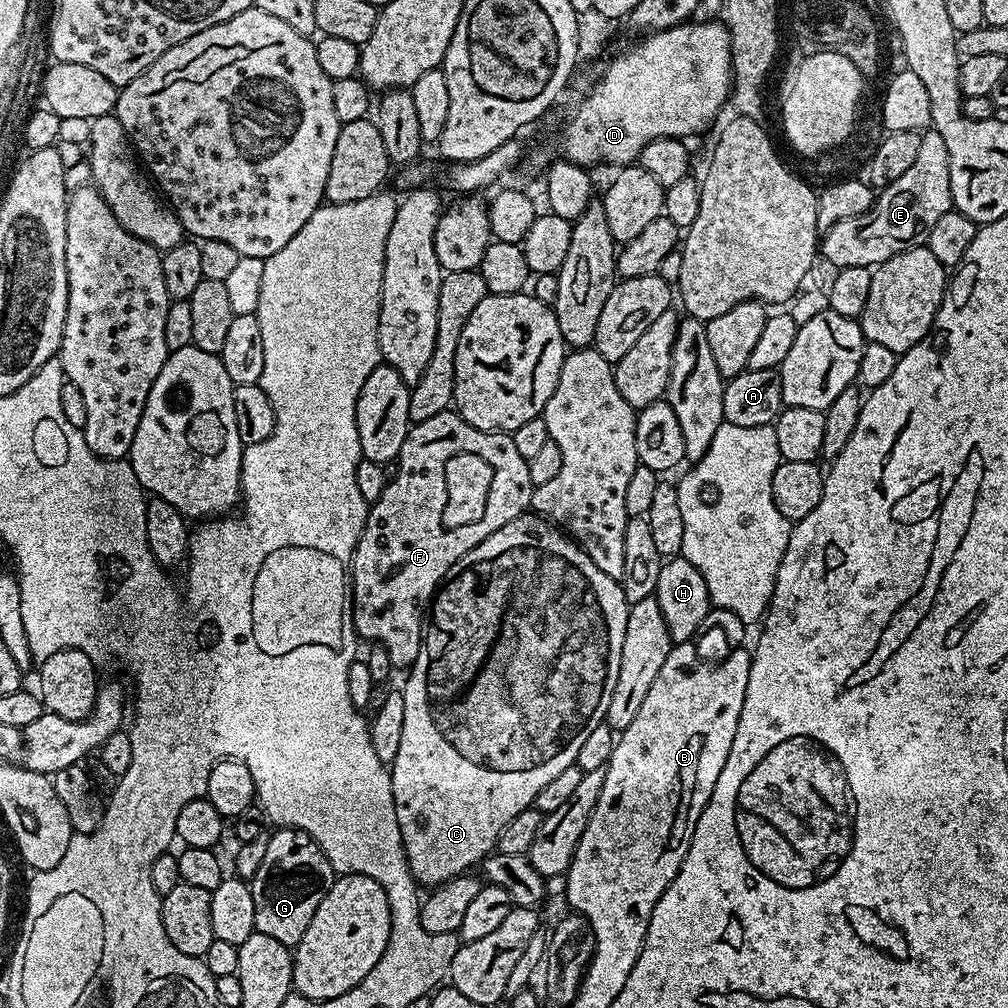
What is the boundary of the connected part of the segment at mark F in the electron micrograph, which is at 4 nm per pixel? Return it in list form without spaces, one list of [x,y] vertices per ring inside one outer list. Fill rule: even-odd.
[[[455,410],[413,423],[395,460],[398,475],[370,505],[356,549],[352,551],[350,595],[357,637],[361,641],[373,640],[373,645],[384,648],[393,668],[408,670],[418,658],[426,631],[426,613],[450,566],[490,538],[490,534],[502,530],[506,522],[525,515],[532,502],[533,487],[528,461],[518,454],[509,433],[478,430]],[[462,450],[464,456],[474,458],[482,452],[496,466],[496,488],[486,520],[480,526],[452,530],[452,526],[444,528],[450,500],[446,482],[442,480],[442,506],[436,506],[436,488],[432,492],[430,486],[436,486],[436,472],[442,472],[454,460],[452,456],[460,458]]]

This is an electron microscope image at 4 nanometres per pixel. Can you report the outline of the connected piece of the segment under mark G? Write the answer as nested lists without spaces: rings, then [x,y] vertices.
[[[277,827],[276,833],[268,836],[266,854],[262,858],[262,866],[258,866],[258,874],[254,874],[250,887],[254,894],[254,922],[256,931],[270,934],[278,942],[295,946],[306,934],[306,926],[310,926],[310,918],[314,918],[314,910],[318,910],[318,902],[326,898],[330,886],[338,879],[338,873],[330,866],[324,851],[306,834],[297,828]]]

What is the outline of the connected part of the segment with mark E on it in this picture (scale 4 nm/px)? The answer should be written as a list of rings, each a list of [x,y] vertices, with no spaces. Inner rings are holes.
[[[928,130],[922,135],[922,146],[918,146],[914,166],[910,166],[902,178],[894,178],[894,182],[879,189],[869,212],[854,218],[842,218],[826,229],[819,241],[818,252],[836,270],[850,266],[875,269],[900,252],[921,247],[927,241],[934,222],[951,211],[950,162],[946,142],[942,142],[942,134]]]

